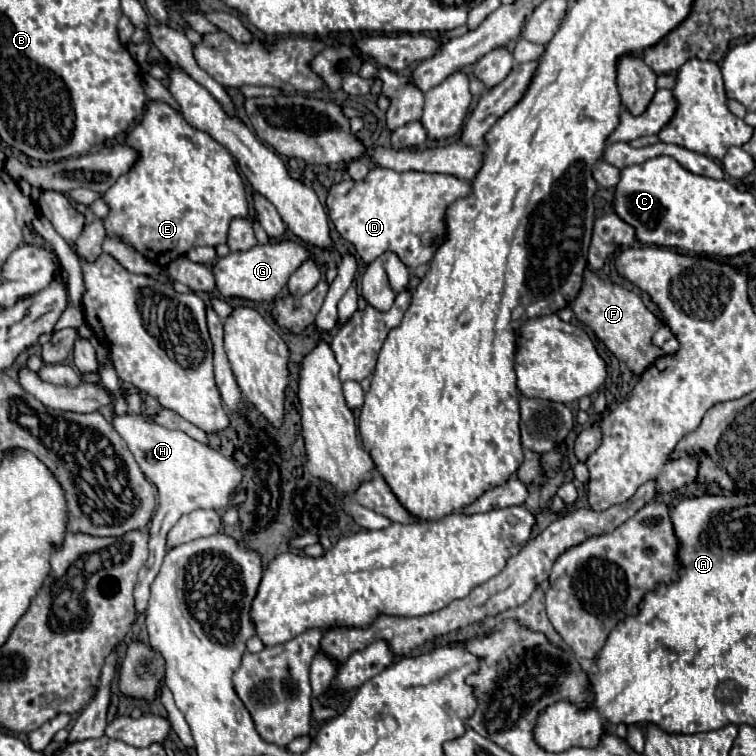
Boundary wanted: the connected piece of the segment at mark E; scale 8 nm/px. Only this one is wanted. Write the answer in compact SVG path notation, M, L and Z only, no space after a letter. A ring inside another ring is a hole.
M149 102L141 122L129 132L125 142L139 150L139 160L129 174L123 174L103 194L103 200L109 206L109 214L103 218L103 224L107 236L117 236L149 262L165 268L195 246L227 244L227 224L231 224L233 218L249 218L245 184L231 152L205 132L191 128L169 104Z

